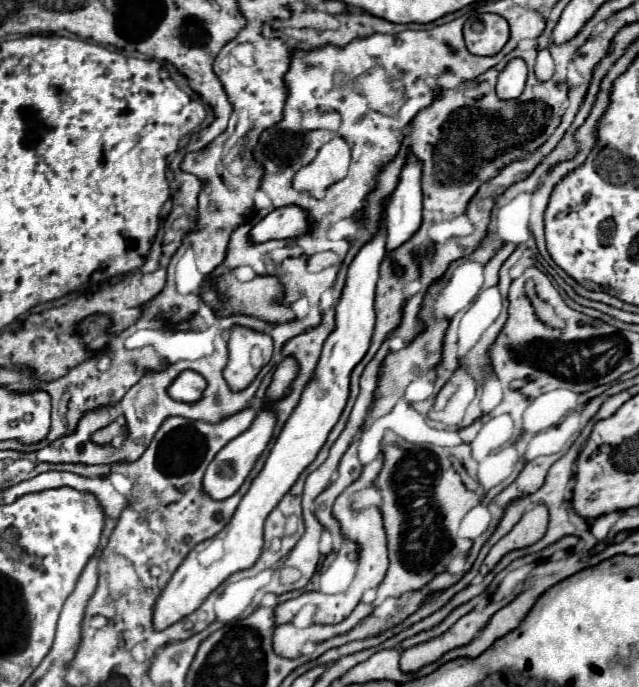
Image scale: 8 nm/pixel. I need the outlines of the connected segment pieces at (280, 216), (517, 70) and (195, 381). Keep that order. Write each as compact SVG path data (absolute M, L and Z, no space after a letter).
M288 205L270 211L260 223L256 223L248 233L248 241L258 245L272 239L292 239L302 235L304 231L308 231L304 211L296 205Z
M512 59L504 71L498 75L498 85L496 85L496 93L500 99L514 99L522 93L524 83L526 83L526 63L524 59Z
M182 371L168 387L168 395L176 401L194 403L202 397L202 391L206 387L206 379L196 371Z

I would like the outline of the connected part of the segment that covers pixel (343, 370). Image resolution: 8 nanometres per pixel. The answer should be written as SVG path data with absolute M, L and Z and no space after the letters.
M384 219L380 221L378 233L358 251L354 261L348 267L346 285L342 289L342 297L336 305L336 327L330 333L330 337L324 343L316 375L306 385L302 399L290 419L286 421L282 433L278 435L274 447L270 449L270 455L258 473L258 477L252 481L248 493L242 497L234 517L230 523L212 539L202 541L196 549L190 551L190 555L184 559L184 563L176 569L170 583L162 591L162 595L156 601L154 607L154 627L166 629L172 623L184 619L192 611L196 611L204 599L232 573L252 567L258 557L262 555L264 547L264 535L262 525L264 519L270 515L270 511L278 505L278 501L290 491L298 475L316 459L318 451L322 449L328 433L338 423L346 399L348 399L348 383L350 373L358 361L366 355L370 347L370 337L374 329L374 291L378 283L378 267L382 259L386 257L386 225Z

